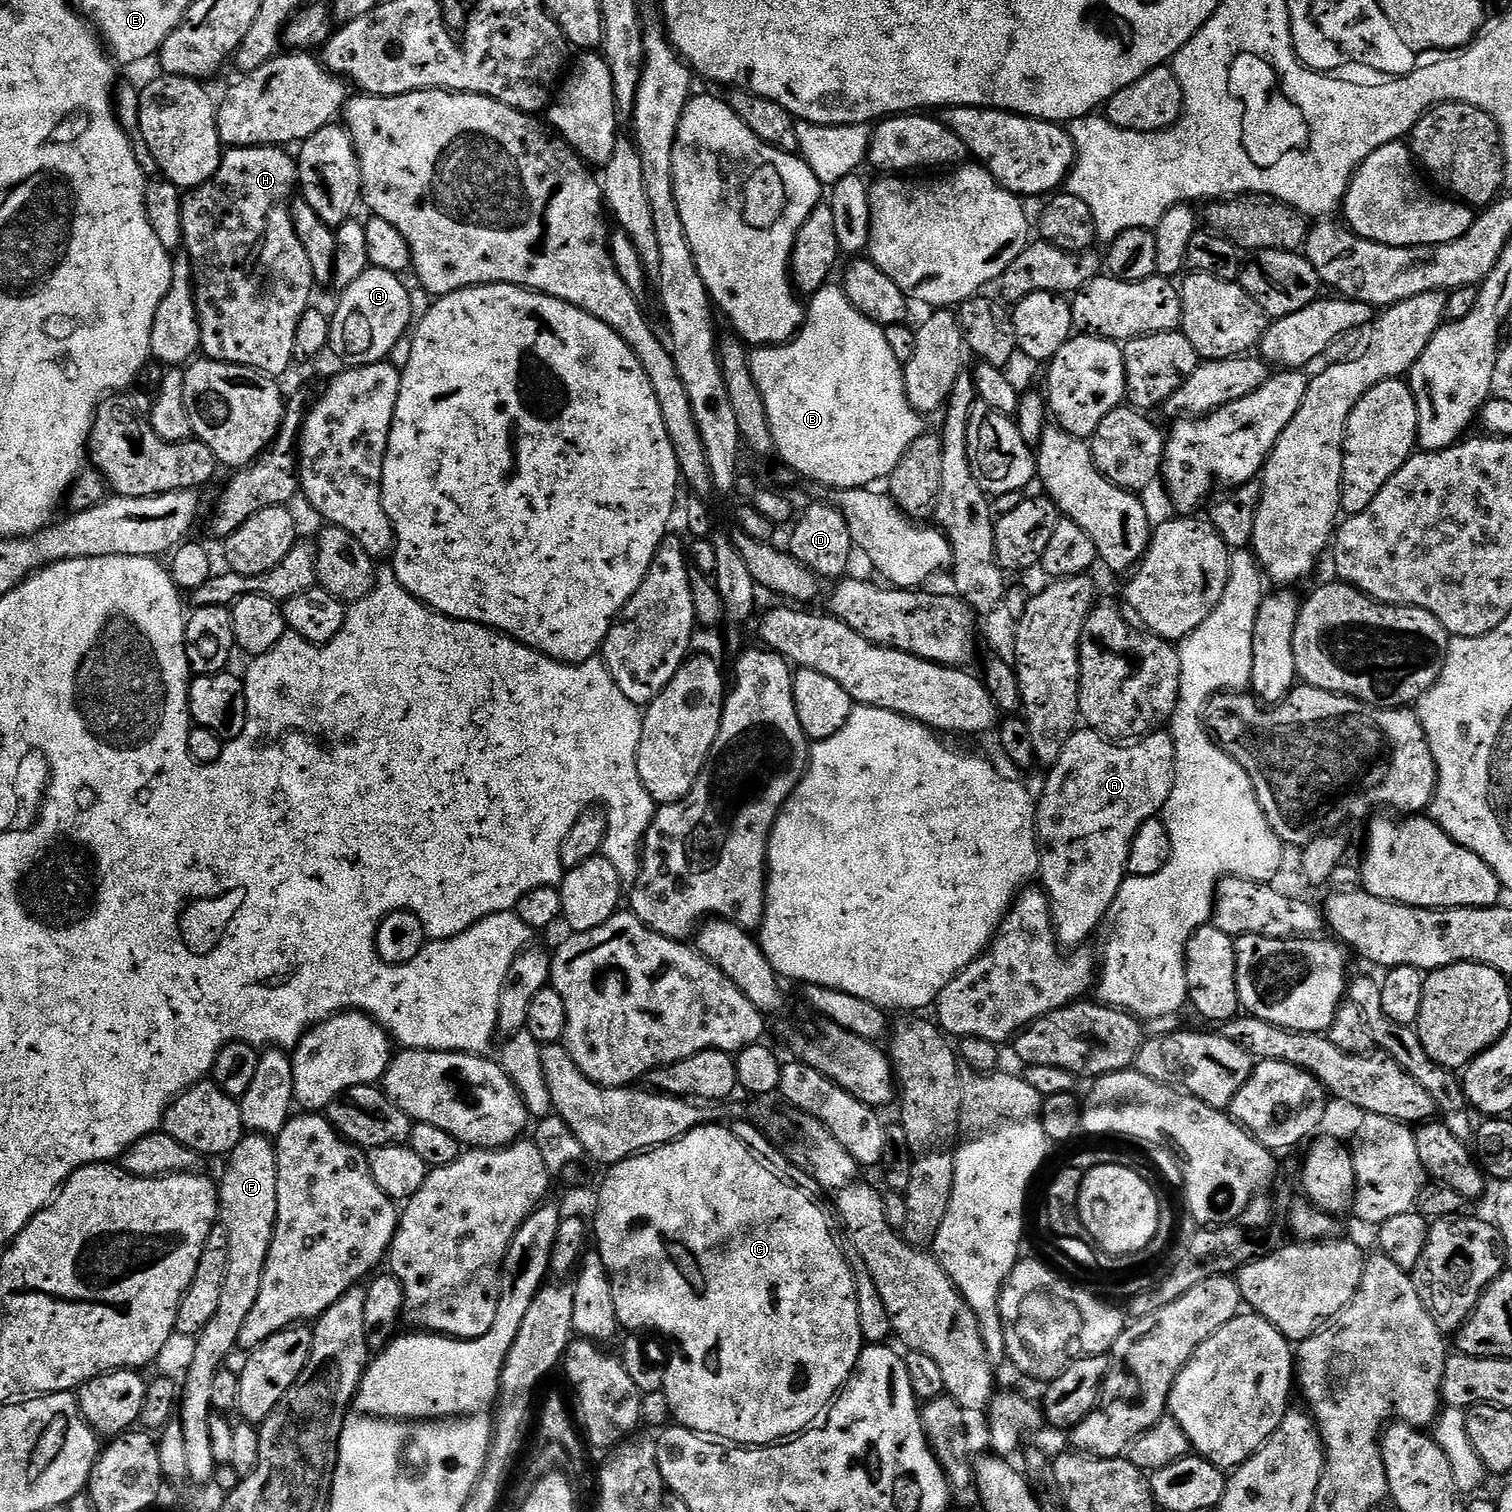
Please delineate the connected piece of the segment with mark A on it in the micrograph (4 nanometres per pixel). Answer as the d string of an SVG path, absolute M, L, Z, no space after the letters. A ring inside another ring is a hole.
M1077 730L1068 739L1066 746L1062 750L1062 754L1058 758L1058 762L1051 765L1049 772L1052 773L1049 774L1048 781L1044 784L1044 793L1038 796L1036 806L1036 834L1040 845L1040 871L1038 873L1038 880L1044 891L1048 894L1048 903L1052 905L1052 928L1056 932L1057 942L1065 949L1074 950L1087 945L1084 943L1091 938L1092 931L1099 924L1101 927L1105 923L1110 906L1114 902L1114 898L1118 894L1118 890L1122 886L1122 882L1128 871L1131 844L1134 842L1139 828L1152 817L1159 817L1164 811L1164 804L1170 798L1170 790L1176 777L1176 751L1174 750L1172 733L1168 730L1157 730L1135 742L1123 744L1113 742L1101 736L1098 732Z

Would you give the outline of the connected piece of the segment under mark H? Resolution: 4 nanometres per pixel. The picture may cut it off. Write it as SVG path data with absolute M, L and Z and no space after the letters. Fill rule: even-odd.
M280 146L228 148L217 172L182 199L183 247L192 255L195 302L201 324L203 355L223 364L241 364L277 378L294 361L298 318L313 303L310 258L298 242L290 201L298 184L298 164Z

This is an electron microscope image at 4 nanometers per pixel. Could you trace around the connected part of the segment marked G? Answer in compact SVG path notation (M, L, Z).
M368 267L350 286L339 293L340 301L336 304L336 313L331 313L332 342L331 348L335 354L344 360L345 365L359 366L362 364L377 364L379 360L387 360L396 343L404 337L413 323L412 307L408 297L408 284L397 273Z

